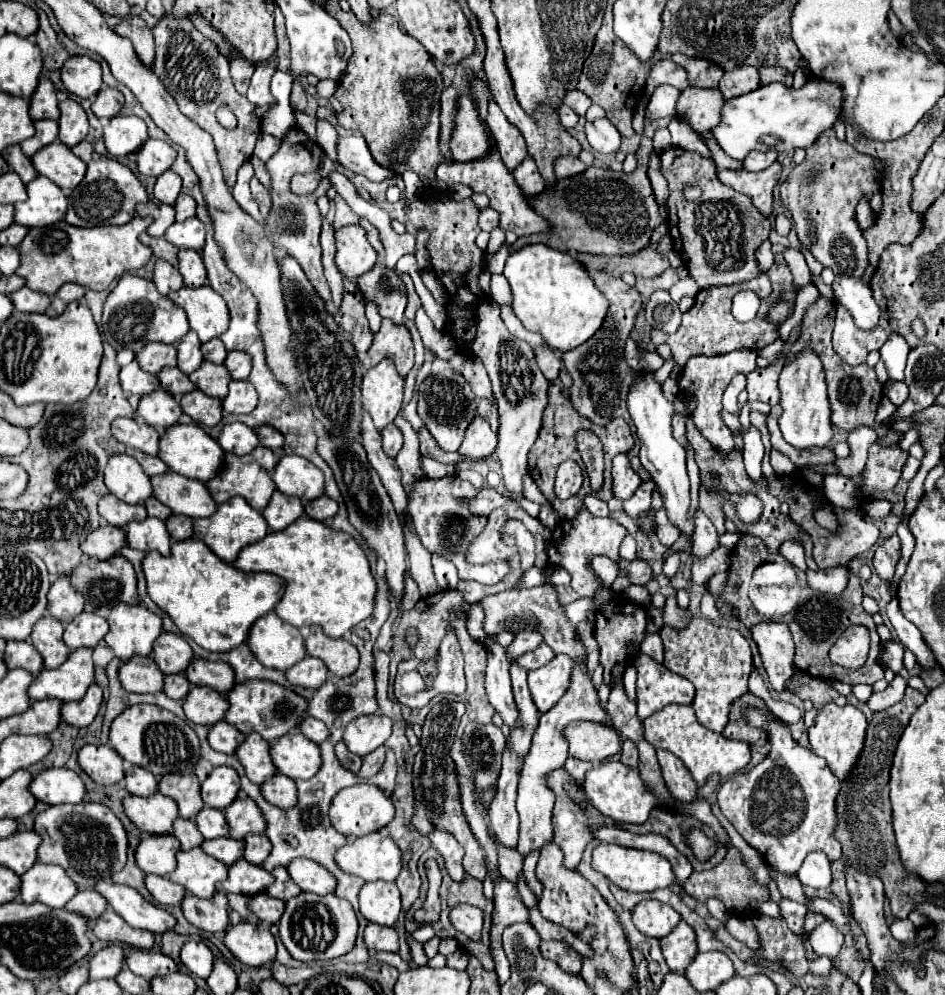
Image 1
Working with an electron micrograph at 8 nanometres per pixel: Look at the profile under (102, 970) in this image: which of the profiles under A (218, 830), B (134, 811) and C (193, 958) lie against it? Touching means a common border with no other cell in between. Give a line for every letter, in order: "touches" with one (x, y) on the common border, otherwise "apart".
A: apart
B: apart
C: apart

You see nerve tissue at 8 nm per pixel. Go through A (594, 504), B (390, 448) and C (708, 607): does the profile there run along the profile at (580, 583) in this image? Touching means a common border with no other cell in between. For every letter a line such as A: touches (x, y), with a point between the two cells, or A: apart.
A: touches (594, 514)
B: apart
C: apart

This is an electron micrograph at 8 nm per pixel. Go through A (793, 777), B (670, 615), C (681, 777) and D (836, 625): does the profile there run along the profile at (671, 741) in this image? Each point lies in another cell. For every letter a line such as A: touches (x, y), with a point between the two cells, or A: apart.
A: touches (738, 772)
B: apart
C: touches (681, 762)
D: apart

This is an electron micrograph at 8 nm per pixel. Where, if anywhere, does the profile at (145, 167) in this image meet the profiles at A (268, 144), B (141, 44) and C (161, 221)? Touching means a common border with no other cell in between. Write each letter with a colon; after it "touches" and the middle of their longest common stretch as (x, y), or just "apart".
A: apart
B: apart
C: apart

